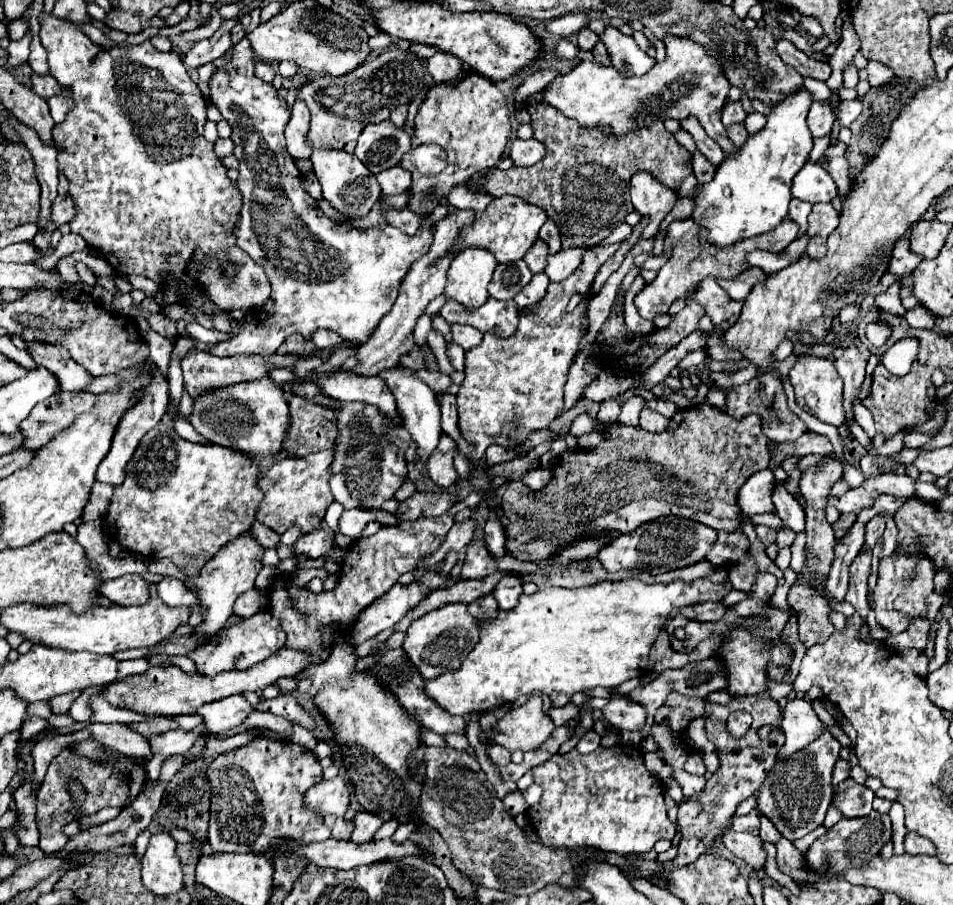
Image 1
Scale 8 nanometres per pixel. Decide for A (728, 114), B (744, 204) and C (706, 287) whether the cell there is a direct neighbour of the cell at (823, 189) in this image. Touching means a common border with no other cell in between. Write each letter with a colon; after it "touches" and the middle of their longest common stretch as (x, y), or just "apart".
A: apart
B: touches (793, 178)
C: apart

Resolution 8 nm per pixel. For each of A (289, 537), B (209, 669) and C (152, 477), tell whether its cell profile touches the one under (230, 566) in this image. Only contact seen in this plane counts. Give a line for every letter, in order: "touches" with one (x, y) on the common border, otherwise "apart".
A: apart
B: touches (213, 635)
C: touches (204, 564)

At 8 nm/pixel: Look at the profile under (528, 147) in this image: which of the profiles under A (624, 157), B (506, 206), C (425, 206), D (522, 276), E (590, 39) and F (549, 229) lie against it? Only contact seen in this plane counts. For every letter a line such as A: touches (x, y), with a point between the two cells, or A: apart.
A: touches (540, 160)
B: apart
C: touches (508, 145)
D: apart
E: apart
F: apart

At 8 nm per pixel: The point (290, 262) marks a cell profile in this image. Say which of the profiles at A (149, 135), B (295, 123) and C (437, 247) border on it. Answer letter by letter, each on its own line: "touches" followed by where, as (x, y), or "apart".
A: touches (239, 212)
B: touches (284, 137)
C: touches (397, 292)

